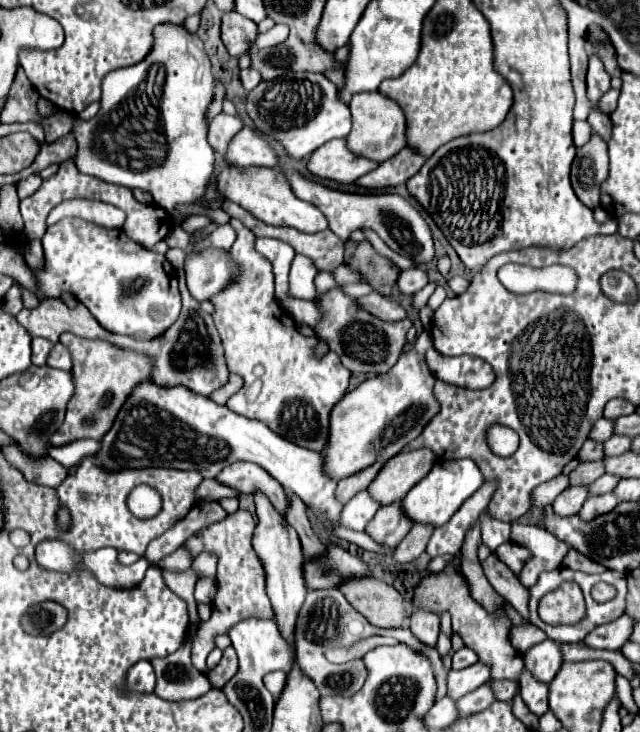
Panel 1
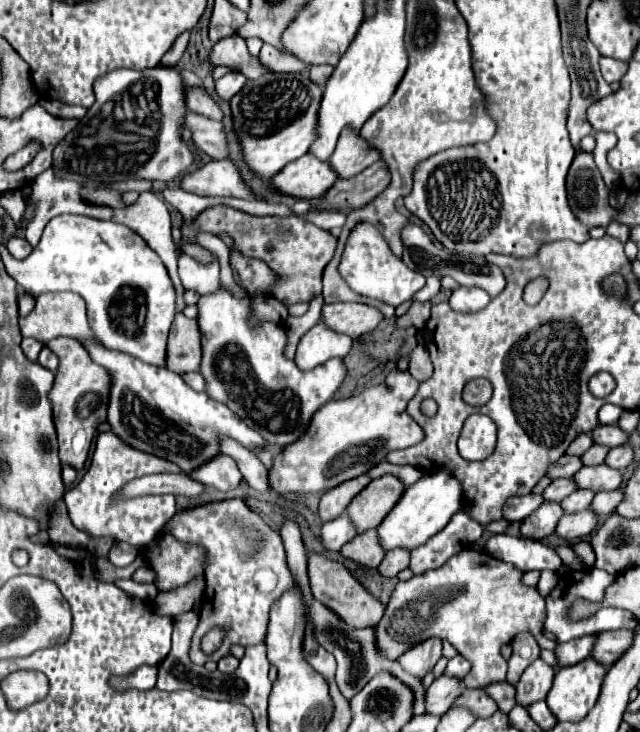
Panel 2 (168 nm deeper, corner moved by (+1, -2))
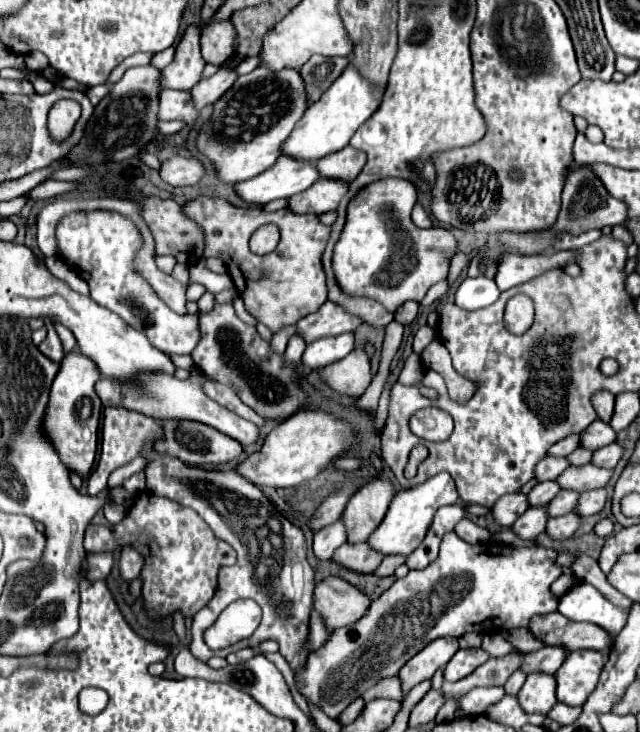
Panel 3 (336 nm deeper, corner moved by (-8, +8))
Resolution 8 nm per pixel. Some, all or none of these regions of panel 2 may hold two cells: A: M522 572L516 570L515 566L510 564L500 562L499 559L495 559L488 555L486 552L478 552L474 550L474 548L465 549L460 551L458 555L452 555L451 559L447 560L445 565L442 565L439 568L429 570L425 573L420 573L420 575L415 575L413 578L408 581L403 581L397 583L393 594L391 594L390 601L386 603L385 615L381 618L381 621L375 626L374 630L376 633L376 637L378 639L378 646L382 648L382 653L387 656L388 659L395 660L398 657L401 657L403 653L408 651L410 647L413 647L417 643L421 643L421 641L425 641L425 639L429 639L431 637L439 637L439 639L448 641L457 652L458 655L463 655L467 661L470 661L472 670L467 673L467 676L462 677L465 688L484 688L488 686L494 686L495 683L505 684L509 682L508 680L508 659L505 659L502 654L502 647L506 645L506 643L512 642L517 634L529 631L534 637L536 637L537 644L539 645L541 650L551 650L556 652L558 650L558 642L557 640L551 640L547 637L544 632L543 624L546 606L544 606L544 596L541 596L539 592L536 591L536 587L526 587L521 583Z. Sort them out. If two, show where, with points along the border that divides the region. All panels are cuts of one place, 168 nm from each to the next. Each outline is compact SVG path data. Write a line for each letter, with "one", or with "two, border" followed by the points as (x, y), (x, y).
A: one

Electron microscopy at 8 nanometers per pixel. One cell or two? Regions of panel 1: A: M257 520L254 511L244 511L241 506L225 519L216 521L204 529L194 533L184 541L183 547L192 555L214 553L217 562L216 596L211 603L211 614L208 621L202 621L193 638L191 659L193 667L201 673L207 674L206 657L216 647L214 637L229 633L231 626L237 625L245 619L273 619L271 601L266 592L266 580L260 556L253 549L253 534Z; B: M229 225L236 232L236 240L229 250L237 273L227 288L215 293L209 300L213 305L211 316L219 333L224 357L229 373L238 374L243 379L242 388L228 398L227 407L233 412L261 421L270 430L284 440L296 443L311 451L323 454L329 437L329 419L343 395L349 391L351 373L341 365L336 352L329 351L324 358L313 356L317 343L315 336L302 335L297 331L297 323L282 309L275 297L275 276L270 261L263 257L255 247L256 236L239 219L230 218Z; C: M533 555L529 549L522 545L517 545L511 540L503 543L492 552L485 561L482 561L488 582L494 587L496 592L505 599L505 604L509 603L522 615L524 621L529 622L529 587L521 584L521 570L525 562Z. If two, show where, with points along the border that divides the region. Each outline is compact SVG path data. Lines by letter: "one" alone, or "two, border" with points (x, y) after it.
A: one
B: one
C: two, border (495, 552), (501, 561), (518, 574)

